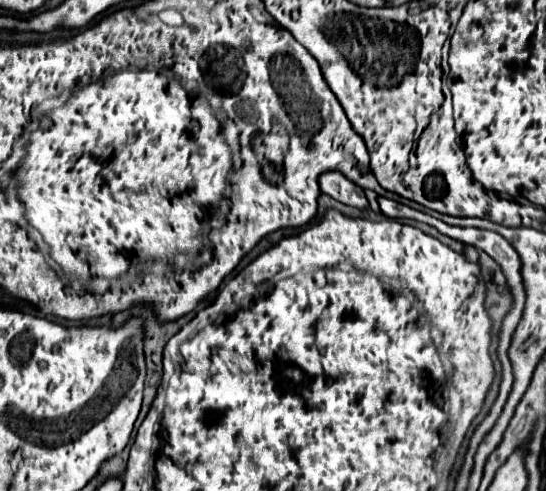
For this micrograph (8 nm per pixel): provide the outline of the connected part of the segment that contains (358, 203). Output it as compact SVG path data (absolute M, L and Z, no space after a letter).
M337 171L323 173L319 185L325 195L337 199L343 205L349 205L355 209L367 209L367 205L369 205L365 193L357 185L353 185L345 175L341 175Z

